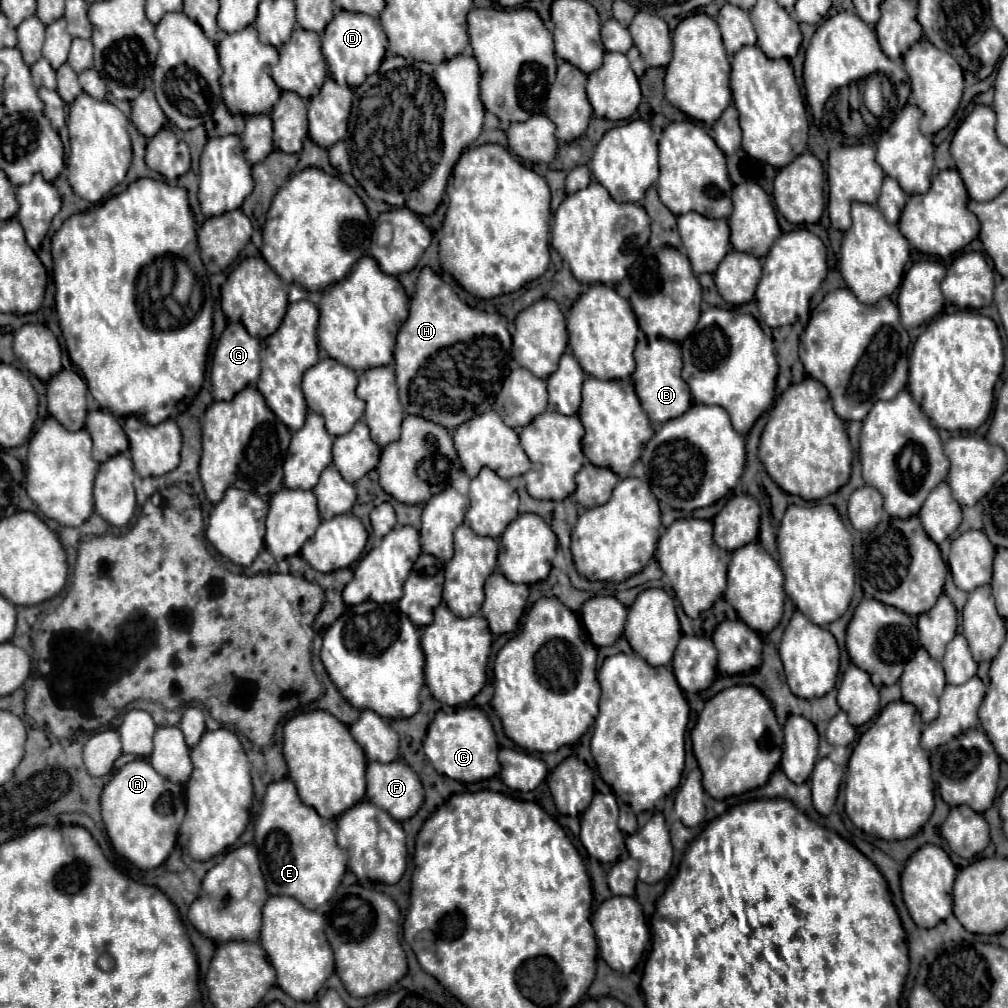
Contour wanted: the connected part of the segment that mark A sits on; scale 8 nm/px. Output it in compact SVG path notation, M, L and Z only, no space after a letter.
M135 759L127 763L123 769L119 769L113 775L113 779L103 787L103 793L101 793L101 817L103 817L107 835L111 839L111 845L119 855L129 859L139 869L155 869L169 857L169 853L176 846L183 815L185 815L183 785L171 783L169 779L159 775L147 759Z

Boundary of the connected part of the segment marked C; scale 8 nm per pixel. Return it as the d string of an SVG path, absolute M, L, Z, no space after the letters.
M463 707L453 713L437 711L435 719L429 725L427 737L423 741L425 755L431 759L437 773L463 783L475 783L499 775L497 763L497 739L491 721L479 707Z

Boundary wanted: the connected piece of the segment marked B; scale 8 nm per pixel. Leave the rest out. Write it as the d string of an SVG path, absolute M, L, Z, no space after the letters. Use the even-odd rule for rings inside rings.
M643 333L637 341L635 349L635 373L631 375L637 397L641 399L641 407L647 411L653 423L665 423L683 415L691 407L691 391L689 385L681 379L681 347L669 339L647 339Z

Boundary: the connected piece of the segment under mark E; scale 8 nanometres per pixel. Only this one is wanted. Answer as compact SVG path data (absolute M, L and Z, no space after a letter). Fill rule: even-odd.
M291 779L267 785L263 809L255 823L255 845L269 893L295 897L309 909L325 905L335 895L347 869L347 855L337 847L333 829L315 809L301 803Z

